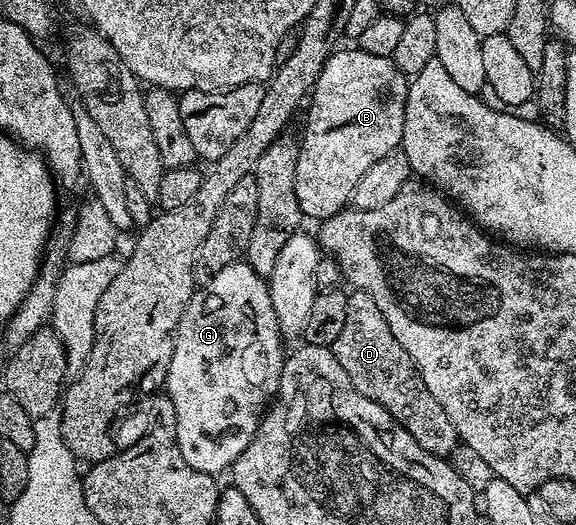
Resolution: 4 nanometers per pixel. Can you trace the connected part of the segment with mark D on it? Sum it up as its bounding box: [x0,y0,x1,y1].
[330,289,460,458]

